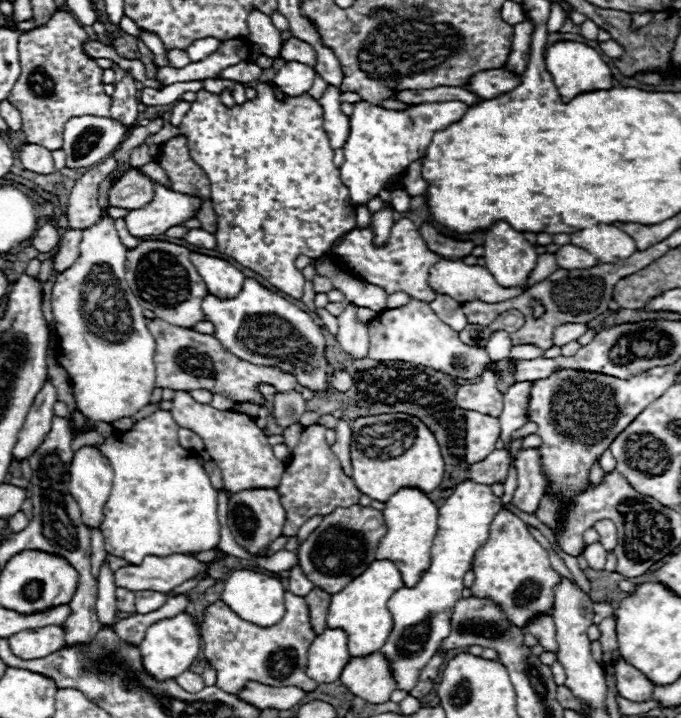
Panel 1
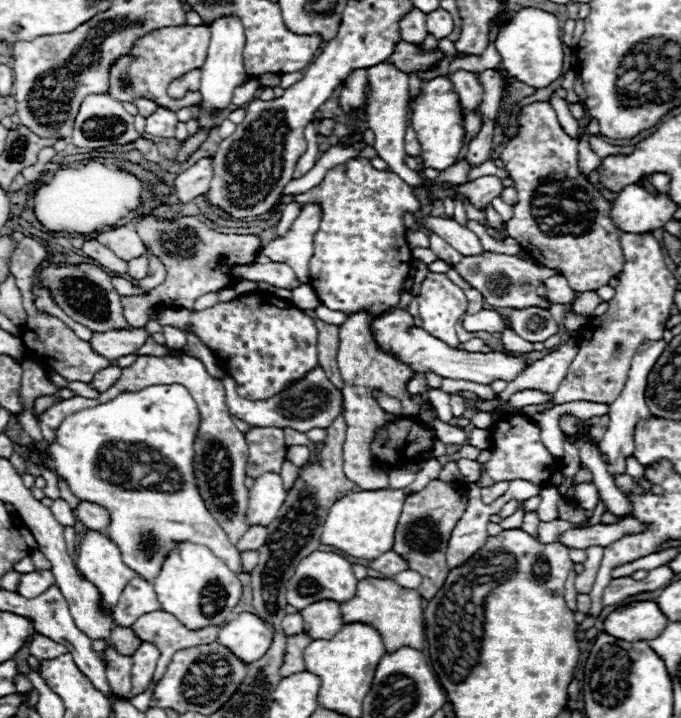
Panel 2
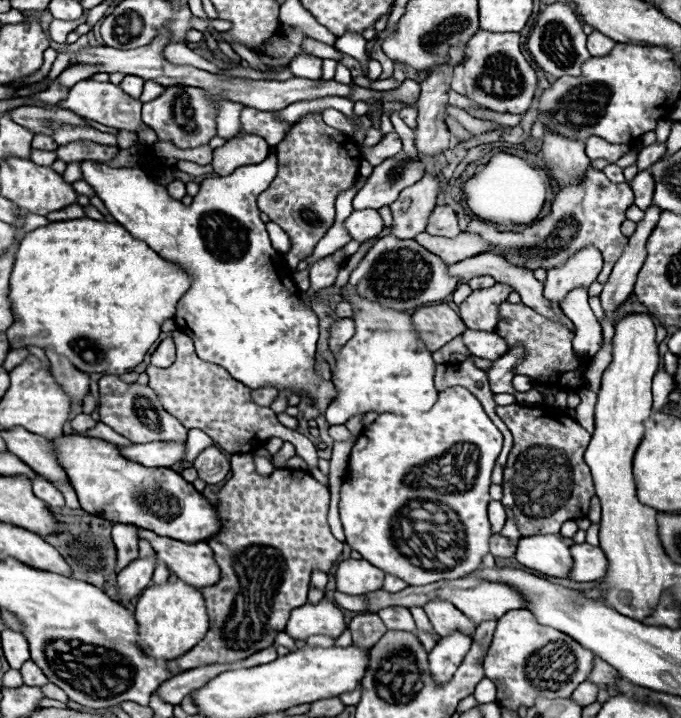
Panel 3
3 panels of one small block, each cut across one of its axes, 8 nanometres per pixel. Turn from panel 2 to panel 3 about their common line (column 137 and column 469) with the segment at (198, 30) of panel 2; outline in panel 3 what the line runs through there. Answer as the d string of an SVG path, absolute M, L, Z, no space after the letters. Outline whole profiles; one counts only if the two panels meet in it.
M478 30L468 46L464 60L454 68L452 90L474 100L476 104L510 114L524 114L534 98L538 78L520 50L520 36L516 32L486 32Z

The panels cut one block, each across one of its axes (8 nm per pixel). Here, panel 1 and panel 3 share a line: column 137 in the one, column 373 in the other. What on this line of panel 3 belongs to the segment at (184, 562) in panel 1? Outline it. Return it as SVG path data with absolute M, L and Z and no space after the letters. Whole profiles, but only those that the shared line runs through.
M348 558L342 560L336 568L336 590L350 596L376 592L384 584L384 576L386 574L368 560Z

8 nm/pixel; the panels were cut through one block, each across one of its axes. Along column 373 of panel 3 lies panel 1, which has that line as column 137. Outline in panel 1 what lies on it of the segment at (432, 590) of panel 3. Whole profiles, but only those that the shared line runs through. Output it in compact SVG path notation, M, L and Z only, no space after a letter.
M146 590L142 594L136 594L136 612L138 614L148 614L152 610L158 610L166 600L168 600L166 594L162 594L162 592L154 594L154 592Z

